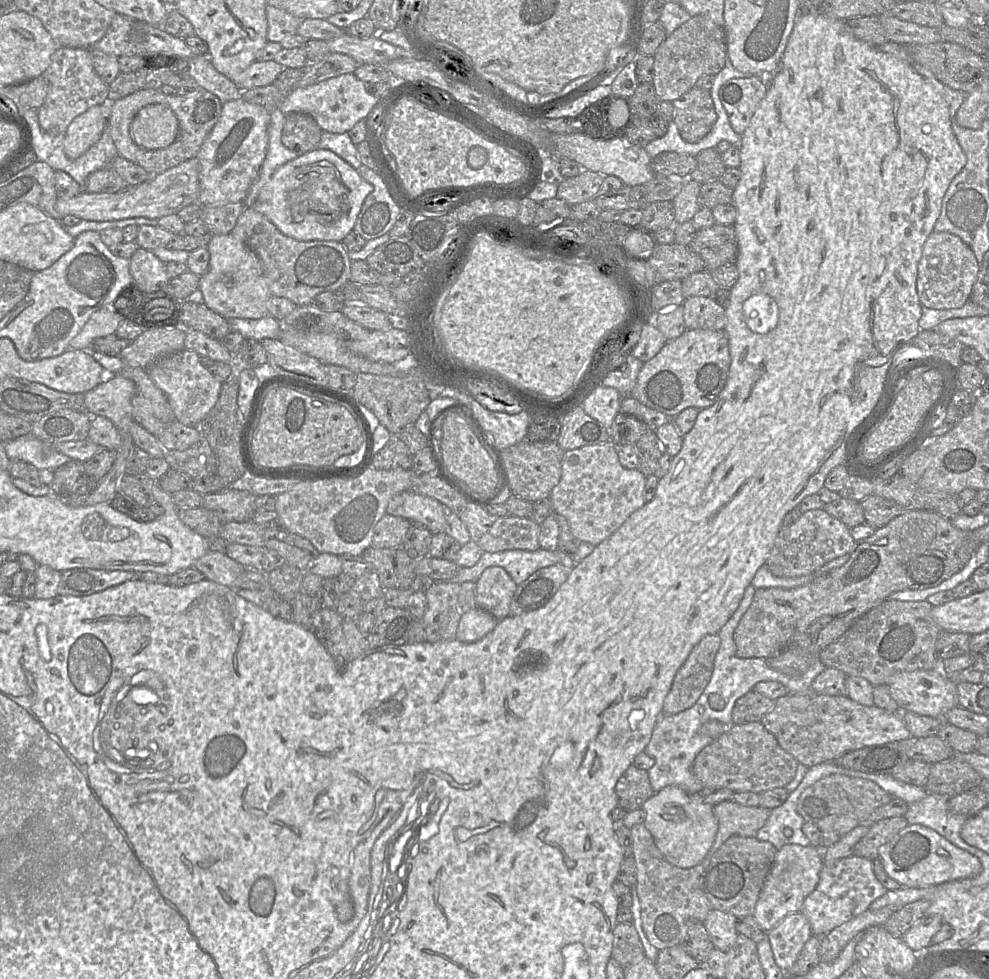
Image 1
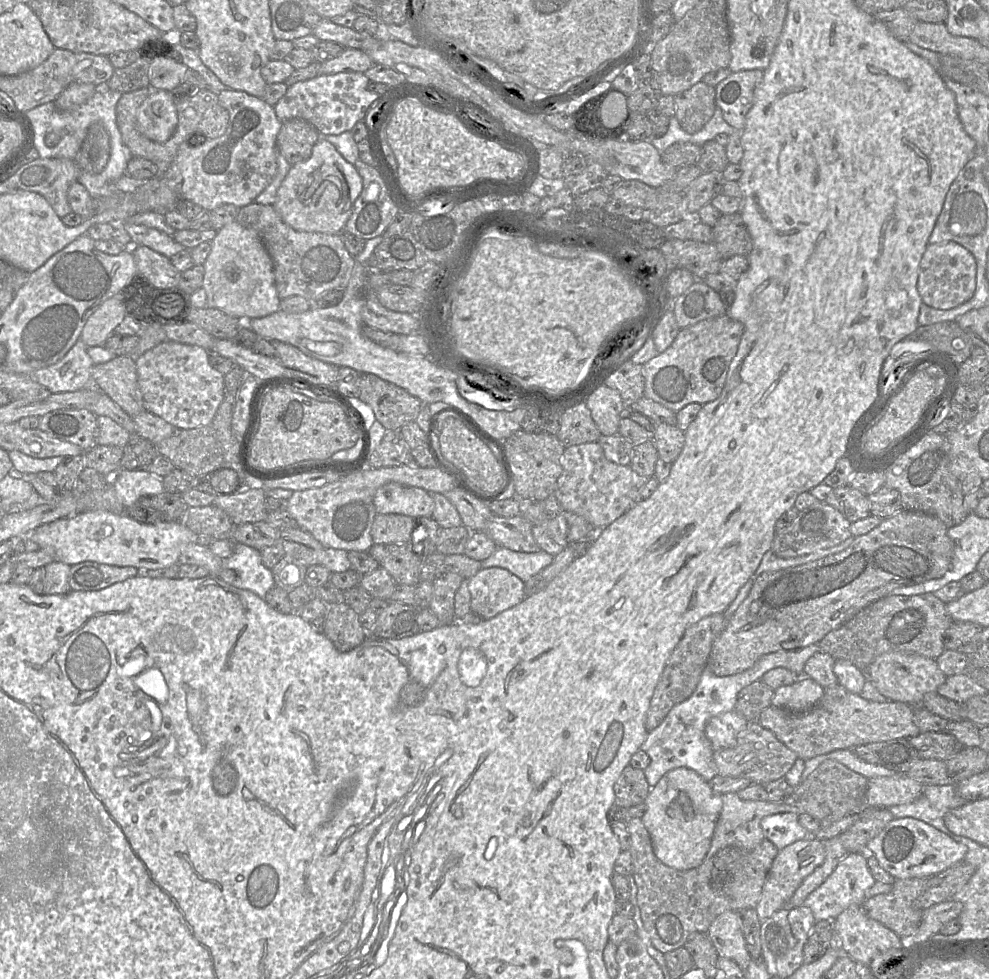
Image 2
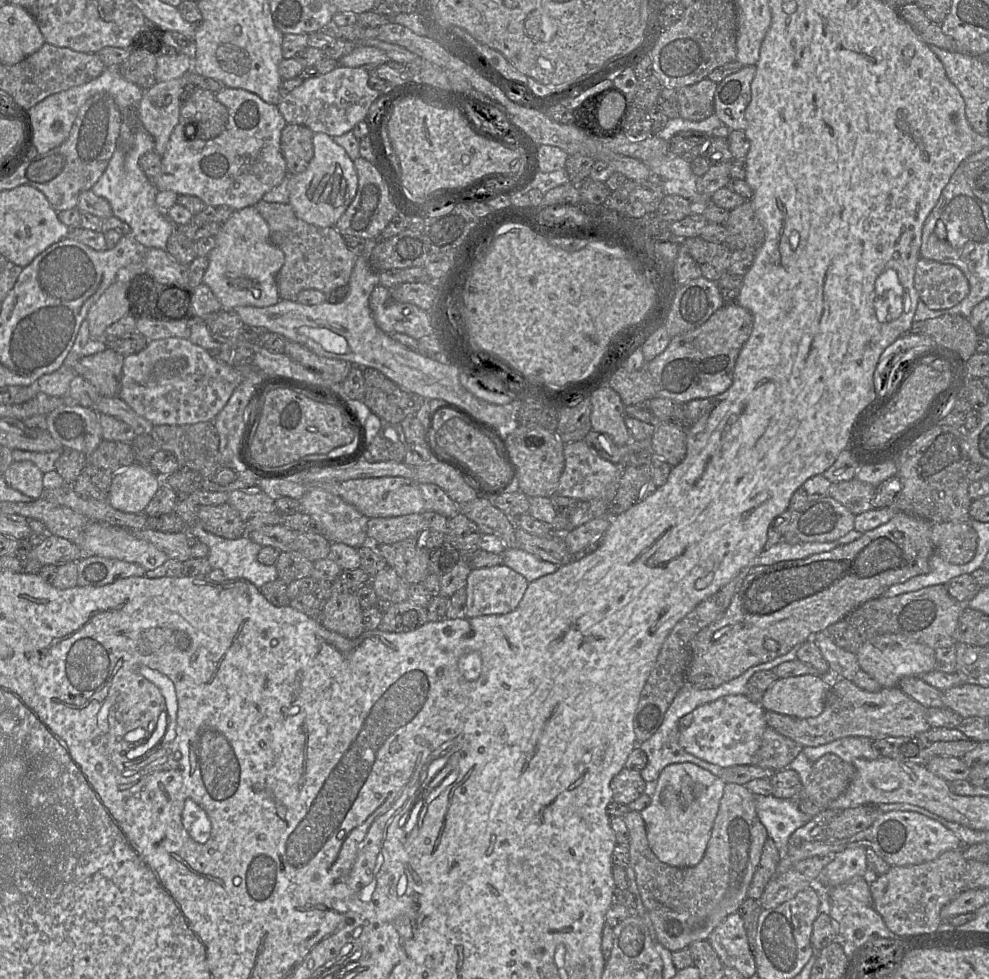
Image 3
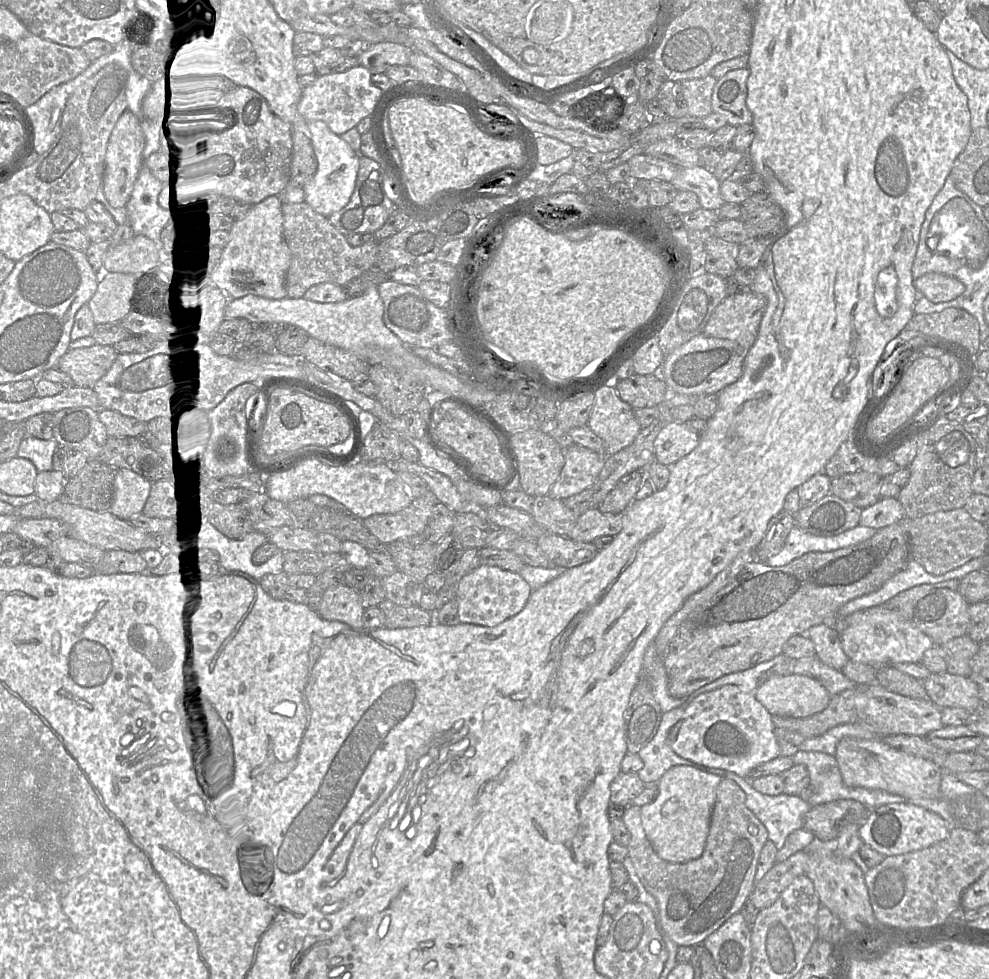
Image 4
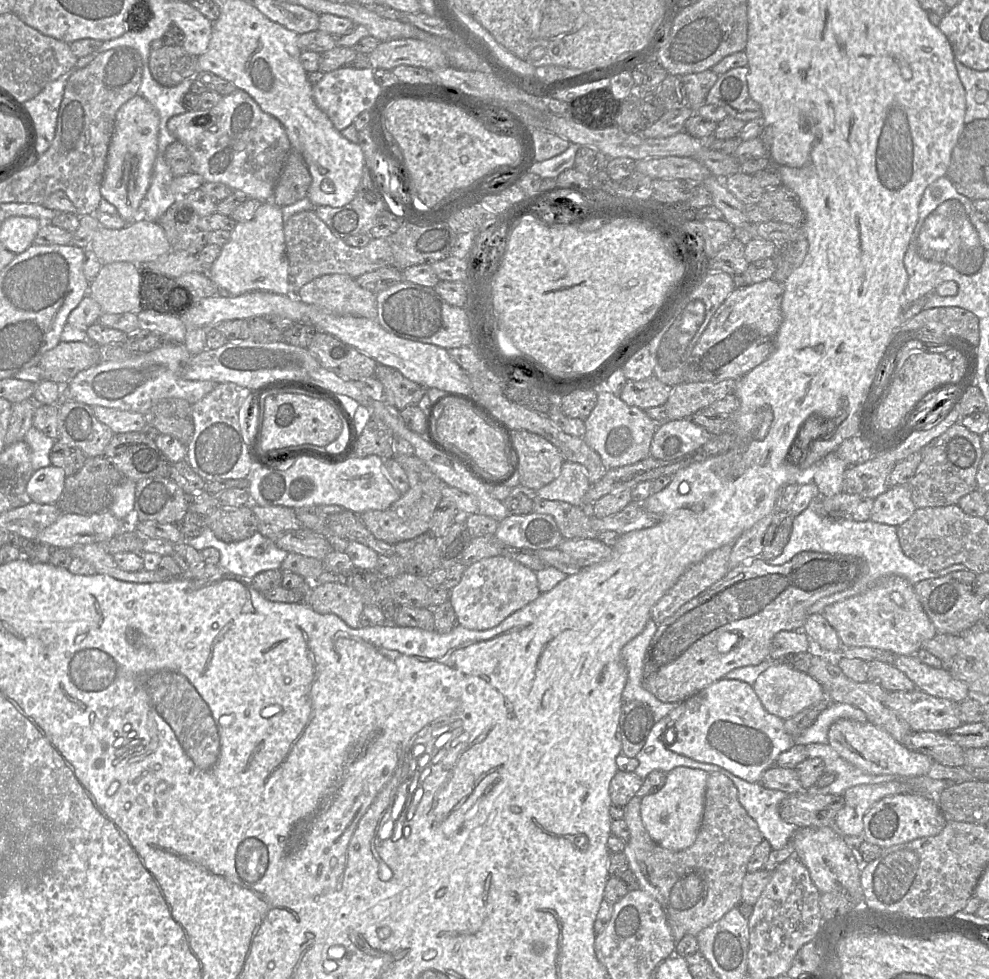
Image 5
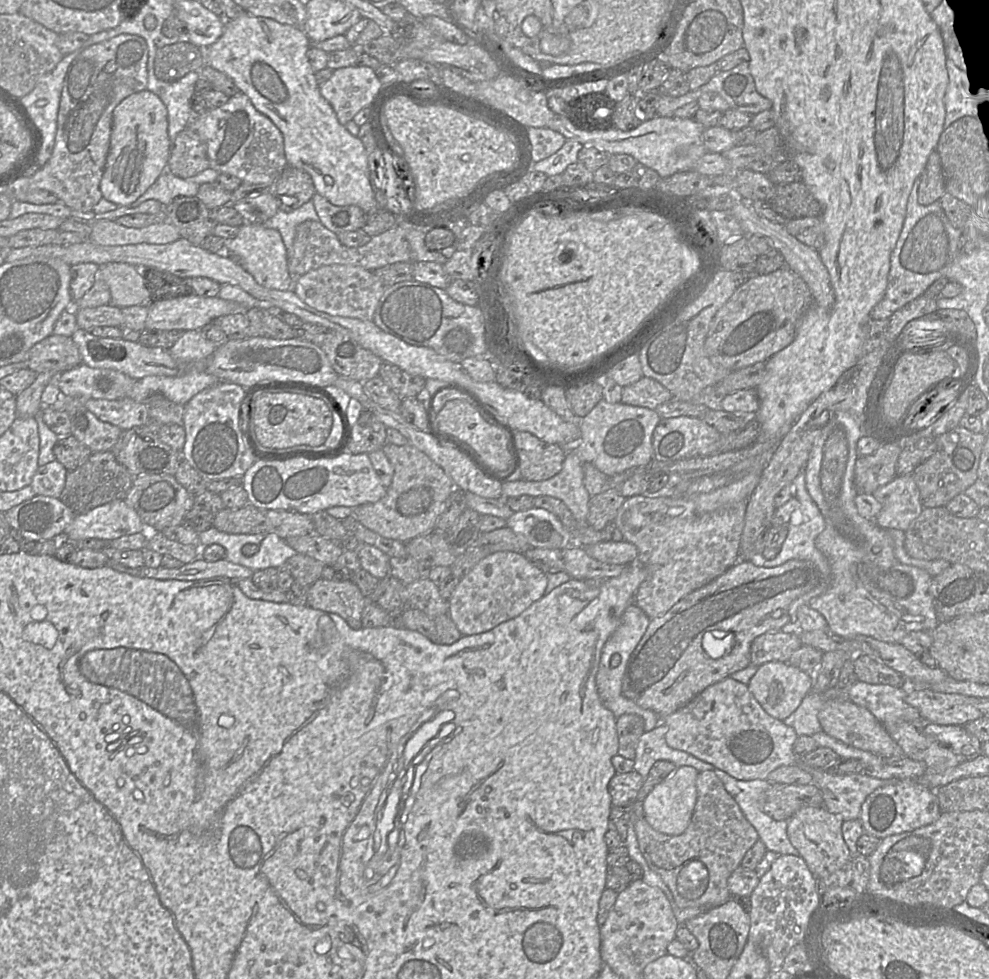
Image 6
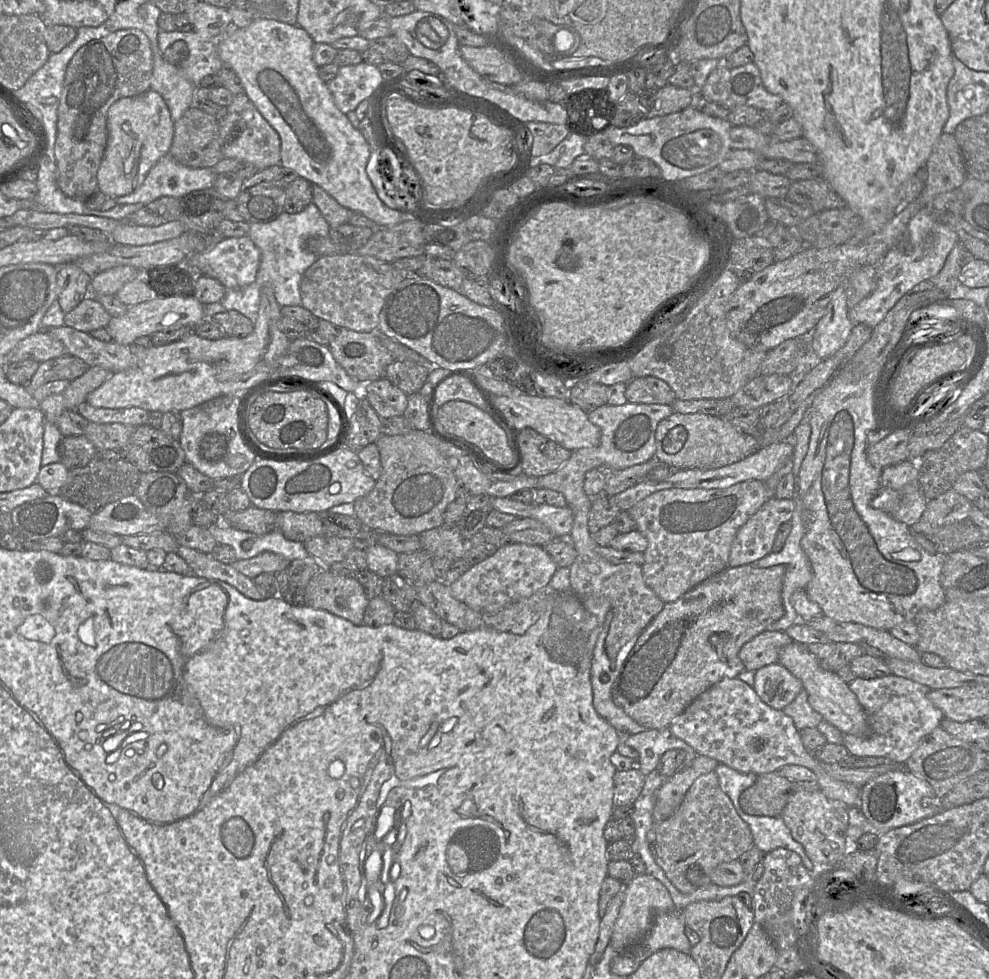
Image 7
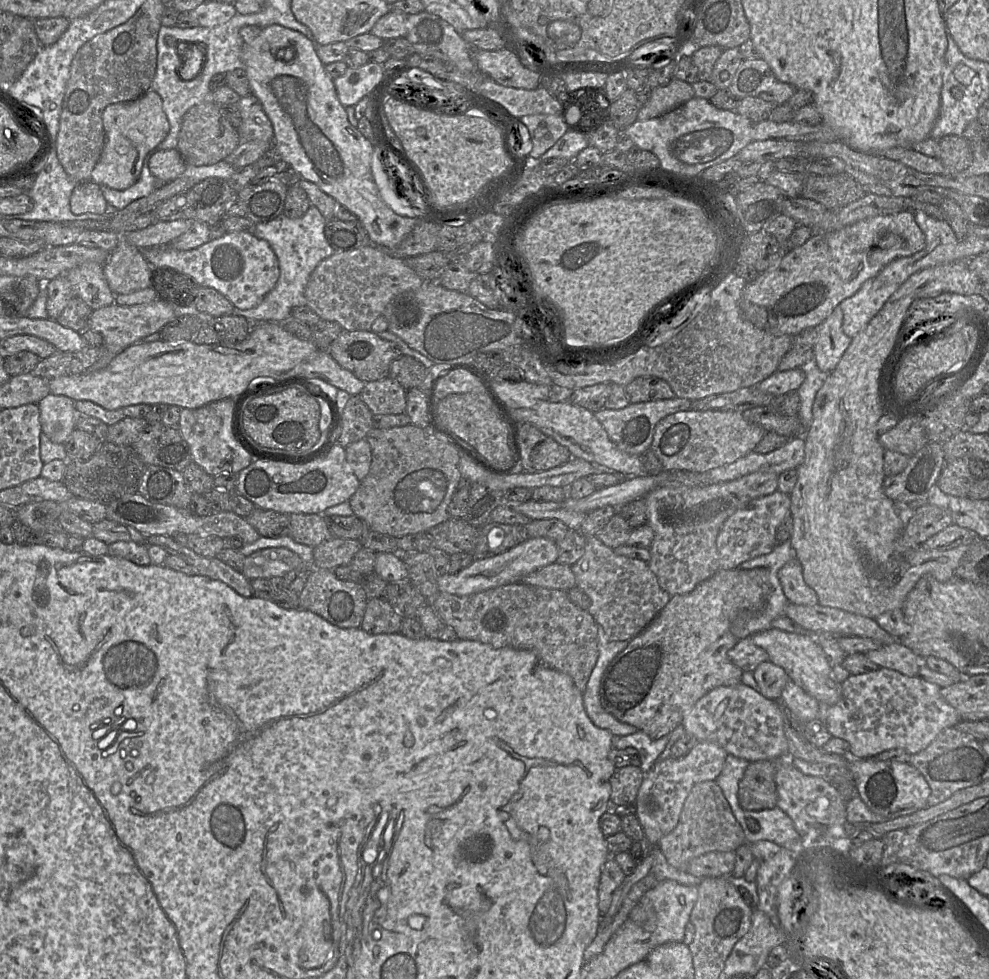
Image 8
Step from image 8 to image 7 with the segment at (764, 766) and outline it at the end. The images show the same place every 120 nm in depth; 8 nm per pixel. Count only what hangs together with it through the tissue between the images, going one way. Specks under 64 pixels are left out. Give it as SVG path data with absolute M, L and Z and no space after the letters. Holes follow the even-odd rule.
M778 772L765 773L740 794L739 804L748 815L780 817L792 793L790 780Z

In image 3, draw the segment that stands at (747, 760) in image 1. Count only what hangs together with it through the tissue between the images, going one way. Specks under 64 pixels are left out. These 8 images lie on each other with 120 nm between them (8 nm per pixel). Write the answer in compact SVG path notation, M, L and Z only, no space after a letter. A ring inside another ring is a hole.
M767 726L762 736L761 746L750 765L757 765L778 772L785 769L802 749L800 744Z

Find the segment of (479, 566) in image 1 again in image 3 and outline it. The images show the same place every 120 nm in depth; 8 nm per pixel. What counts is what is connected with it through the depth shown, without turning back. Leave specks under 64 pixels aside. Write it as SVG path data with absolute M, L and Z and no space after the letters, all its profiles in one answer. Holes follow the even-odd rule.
M505 548L501 555L502 564L524 576L529 583L554 573L558 568L556 564L542 560L520 548Z

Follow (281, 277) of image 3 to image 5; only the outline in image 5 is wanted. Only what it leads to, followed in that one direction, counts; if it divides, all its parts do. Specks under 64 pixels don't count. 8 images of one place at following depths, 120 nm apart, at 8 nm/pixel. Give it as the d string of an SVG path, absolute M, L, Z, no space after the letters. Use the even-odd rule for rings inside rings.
M314 210L292 215L284 223L283 231L289 262L290 294L295 296L304 284L322 275L346 274L355 279L364 273L393 265L393 254L388 238L371 239L364 247L349 246L344 239L332 233Z

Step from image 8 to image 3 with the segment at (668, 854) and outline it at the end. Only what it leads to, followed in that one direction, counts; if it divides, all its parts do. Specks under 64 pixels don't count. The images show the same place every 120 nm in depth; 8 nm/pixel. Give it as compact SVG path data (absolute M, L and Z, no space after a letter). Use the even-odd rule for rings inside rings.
M725 785L704 856L692 867L673 867L655 856L649 847L640 812L628 811L623 819L629 831L629 866L635 872L640 897L658 941L675 952L688 948L692 942L707 940L711 932L727 916L737 912L747 898L768 838L756 812L755 795L744 785Z

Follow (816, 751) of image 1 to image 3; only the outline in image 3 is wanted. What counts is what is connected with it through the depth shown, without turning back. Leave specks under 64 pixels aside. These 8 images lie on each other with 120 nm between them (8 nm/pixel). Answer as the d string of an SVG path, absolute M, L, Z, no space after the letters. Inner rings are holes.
M830 679L830 690L826 697L824 710L820 715L799 719L795 716L765 710L764 717L767 725L779 734L793 740L802 747L816 747L849 736L868 737L873 740L884 737L917 736L931 728L926 719L926 713L927 708L925 706L906 695L898 687L882 687L877 692L868 692L856 686L853 681Z

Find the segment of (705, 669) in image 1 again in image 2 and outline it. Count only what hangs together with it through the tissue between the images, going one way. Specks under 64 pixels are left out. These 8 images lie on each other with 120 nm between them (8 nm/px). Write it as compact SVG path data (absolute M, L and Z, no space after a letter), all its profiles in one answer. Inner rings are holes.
M716 613L702 618L686 629L683 637L668 658L652 695L645 722L648 732L659 726L675 705L687 700L696 690L701 675L708 663L712 644L725 627L726 619L724 614Z

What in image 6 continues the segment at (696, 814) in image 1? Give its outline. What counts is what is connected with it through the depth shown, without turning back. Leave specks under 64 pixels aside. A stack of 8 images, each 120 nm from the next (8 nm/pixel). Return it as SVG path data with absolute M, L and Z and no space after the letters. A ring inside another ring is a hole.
M691 766L678 767L667 779L654 786L642 802L643 813L646 821L656 831L677 836L688 827L695 808L697 799L696 778L699 774Z

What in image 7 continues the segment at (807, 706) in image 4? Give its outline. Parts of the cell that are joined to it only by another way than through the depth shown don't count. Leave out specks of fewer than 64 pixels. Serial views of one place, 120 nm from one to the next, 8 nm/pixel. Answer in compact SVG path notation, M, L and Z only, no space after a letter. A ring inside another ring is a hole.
M780 663L755 671L753 689L766 705L783 710L802 691L802 682Z

